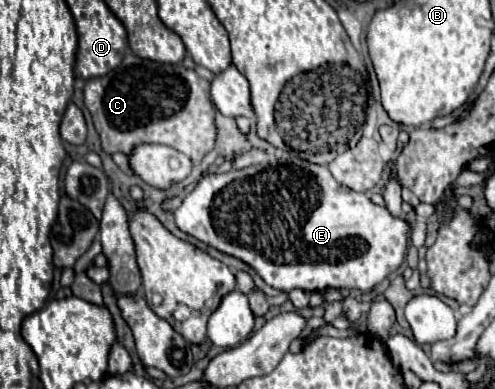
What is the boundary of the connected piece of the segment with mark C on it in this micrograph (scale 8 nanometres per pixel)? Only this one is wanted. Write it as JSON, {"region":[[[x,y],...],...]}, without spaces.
{"region":[[[127,54],[111,74],[89,78],[83,94],[107,154],[129,154],[133,146],[149,142],[171,146],[199,162],[215,144],[209,80],[199,78],[195,70],[189,70],[183,64],[167,66]]]}

